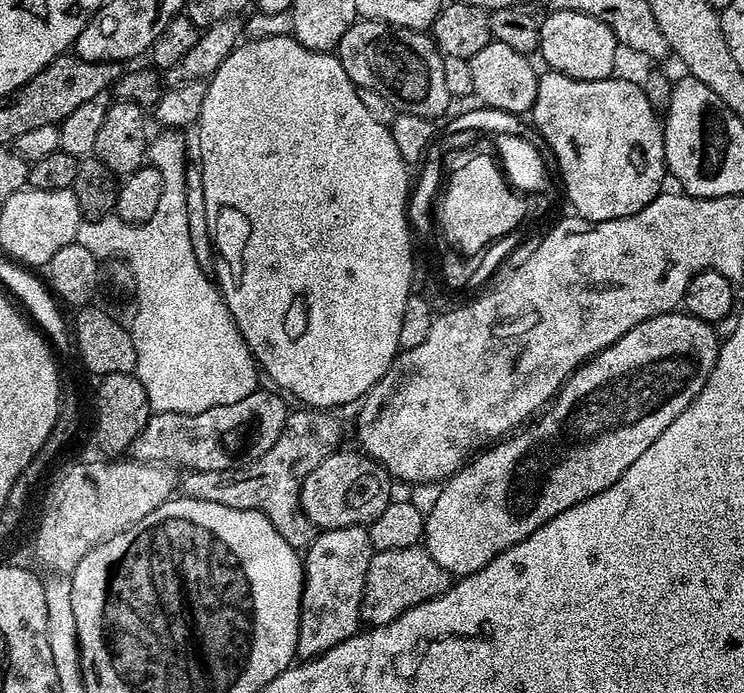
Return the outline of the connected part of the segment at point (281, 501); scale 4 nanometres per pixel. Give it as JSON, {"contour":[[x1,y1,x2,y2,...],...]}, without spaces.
{"contour":[[307,406,299,410,301,412,289,411,286,426,282,426,282,434,278,434,278,442,274,442,262,458,249,460,247,464,230,470,185,471,182,476,183,495,192,500,218,502,222,506,261,512,292,548,307,550,312,545,312,539,318,535,318,529,302,510,302,486,310,470,341,447,340,420,328,410]]}

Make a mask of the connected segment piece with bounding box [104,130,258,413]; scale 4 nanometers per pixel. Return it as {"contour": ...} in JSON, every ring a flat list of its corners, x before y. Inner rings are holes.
{"contour":[[164,130,161,131,161,136,151,141,148,146,148,155,147,159,150,161,150,164,158,170,158,174,161,175,161,182,163,189,161,190,161,197,158,201,158,208,153,214,153,217,146,221,144,224,137,224,135,226,129,227,121,240,108,240,104,244,104,248,106,253,108,254,122,254,124,260,127,261,127,264,130,270,133,272,134,282,136,283,136,287,134,289,134,296,136,296,136,317,133,318,132,324,130,323,130,331,132,334,132,341,134,342,134,350,138,354,138,362,136,363,135,376,142,382,142,386,146,390,146,398,148,399,148,407,152,412,201,412,202,410,210,410,214,406,226,406,230,402,242,402,242,398,246,398,250,393,257,391,258,384,256,384,256,372,258,373,258,365,252,355,252,349,245,344,244,339,240,336,240,331,236,329,236,323,232,321,232,315,228,313,228,307,224,305,224,298,220,295,219,287,213,282,213,279,209,276,209,273,204,272,202,270,202,266,198,266,198,258,194,258,194,250,190,246,190,229,186,222,186,170,190,166,190,160,188,160,188,148,184,145,184,135,185,133,180,130]]}

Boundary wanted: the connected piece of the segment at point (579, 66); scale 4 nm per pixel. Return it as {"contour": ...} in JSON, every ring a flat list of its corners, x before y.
{"contour":[[552,10,548,17,540,20,540,46,538,56,545,60,547,67,554,72,561,72,575,80,607,80,613,75,616,68,616,51,618,45,616,36,598,18,590,18,590,14,570,12,567,10]]}

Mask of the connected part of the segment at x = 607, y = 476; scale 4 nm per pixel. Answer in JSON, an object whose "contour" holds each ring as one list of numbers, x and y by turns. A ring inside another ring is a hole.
{"contour":[[683,310,667,312,634,326,626,334,622,334,622,338,618,338,609,348,603,348,591,360,584,361,565,380,551,403,527,425,528,432,520,430,493,443,487,450,481,451,475,458,469,459,460,471,443,481,441,488,444,489,437,494,432,509,427,509,424,521,422,544,427,548,430,558,434,558,434,562,438,562,438,566,442,566,453,577,469,576,486,567,498,554,510,550,510,546,530,538,530,534,534,534,534,530,538,530,546,522,550,522,550,518,562,514,562,510,570,510,570,506,578,506,578,502,586,502,586,498,614,486,614,482,618,482,618,478,622,478,622,474,626,474,626,470,630,470,631,464,651,446,654,438,658,438,658,434,662,434,662,430,666,430,670,426,670,422,674,422,674,418,678,418,678,414,682,414,682,410,686,410,686,406,690,406,690,402,694,402,694,398,702,390,702,386,706,386,716,365,722,343,721,337,719,335,716,337,716,331,717,329,713,325,700,320,697,316,689,316]]}

